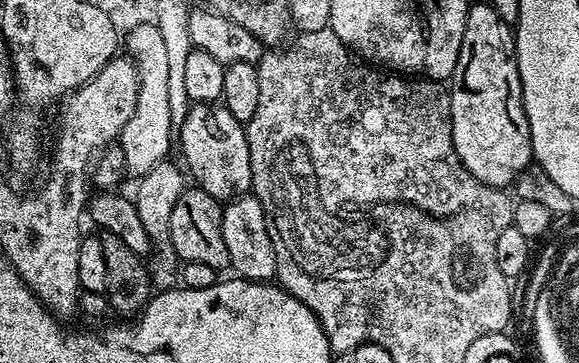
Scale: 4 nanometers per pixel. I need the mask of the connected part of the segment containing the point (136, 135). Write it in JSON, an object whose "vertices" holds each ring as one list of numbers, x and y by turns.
{"vertices":[[155,23,144,24,143,26,135,26,124,37,123,44,127,49,127,55,132,60,137,73,139,74,139,98,135,102,135,112,131,114,131,118,127,121,127,126,123,126,119,143,123,146,123,158,125,159,125,167,130,173,140,174,151,170,151,166,155,166,161,160,166,159,169,152,169,135,175,132,175,127,171,122,171,109,168,106,167,82,169,81,168,59,166,53,166,45,163,43,163,37,157,29]]}

